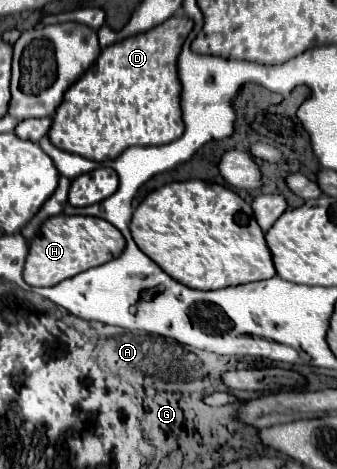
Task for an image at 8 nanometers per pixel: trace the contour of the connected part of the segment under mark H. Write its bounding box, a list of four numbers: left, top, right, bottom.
[24,214,126,286]

